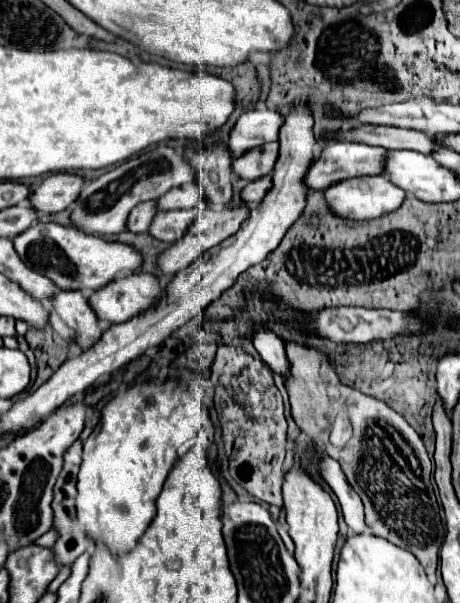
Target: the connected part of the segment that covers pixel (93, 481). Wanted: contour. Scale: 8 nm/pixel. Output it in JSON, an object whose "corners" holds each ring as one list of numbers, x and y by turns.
{"corners":[[174,380,158,386,154,386,152,382,132,386,120,396,116,396,102,410,98,426,84,442,82,466,78,472,76,516,88,540,92,540,94,544,104,544,108,552,112,552,112,556,124,556,136,546,142,532,156,516,156,498,160,496,170,470,178,462,178,448,196,434,200,420,200,400,192,398,188,390]]}

